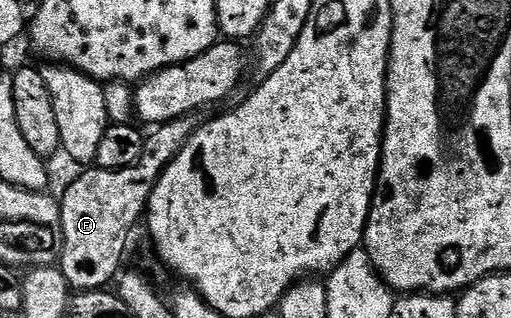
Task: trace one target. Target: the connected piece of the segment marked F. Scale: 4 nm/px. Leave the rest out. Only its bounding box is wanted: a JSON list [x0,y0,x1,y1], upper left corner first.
[60,115,199,292]

